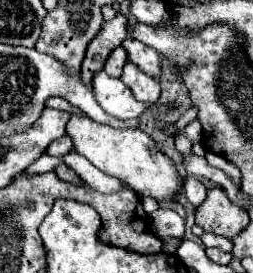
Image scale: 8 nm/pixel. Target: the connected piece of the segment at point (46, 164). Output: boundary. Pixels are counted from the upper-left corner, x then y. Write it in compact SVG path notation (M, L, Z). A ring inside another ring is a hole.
M43 154L37 162L33 162L25 172L27 174L43 174L43 172L55 172L57 166L65 166L63 158L55 158L49 154Z

